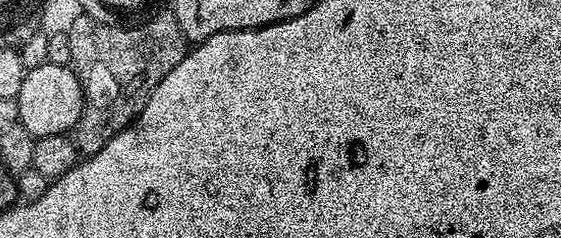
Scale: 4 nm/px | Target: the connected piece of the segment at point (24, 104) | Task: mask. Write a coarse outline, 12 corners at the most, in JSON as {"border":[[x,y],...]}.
{"border":[[67,63],[24,74],[19,123],[34,137],[71,133],[84,91]]}

